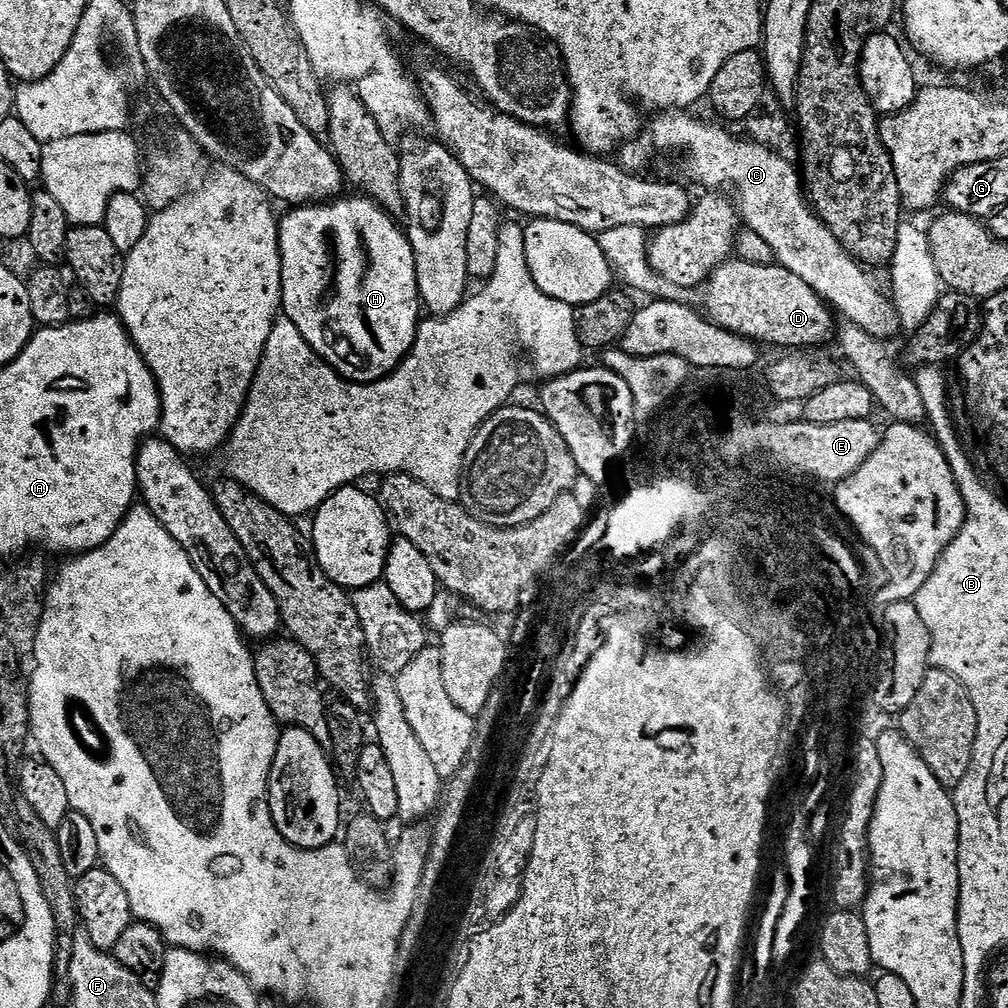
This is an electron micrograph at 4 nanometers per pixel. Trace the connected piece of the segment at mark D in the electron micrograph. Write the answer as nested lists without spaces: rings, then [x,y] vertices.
[[[729,258],[711,272],[706,281],[707,288],[707,315],[728,332],[746,336],[761,345],[777,344],[783,350],[812,350],[824,346],[831,336],[833,339],[833,313],[823,298],[810,290],[798,274],[790,274],[790,270],[775,262],[750,266],[750,262]]]

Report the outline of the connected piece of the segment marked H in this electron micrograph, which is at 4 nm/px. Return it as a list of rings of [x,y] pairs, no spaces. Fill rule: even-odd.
[[[352,194],[349,200],[337,198],[331,202],[321,202],[307,206],[296,206],[288,217],[279,221],[280,225],[280,257],[282,258],[282,312],[287,320],[298,326],[298,334],[306,338],[306,342],[325,360],[334,371],[345,380],[353,380],[356,384],[369,384],[375,380],[391,377],[392,372],[404,360],[408,359],[408,351],[416,341],[416,329],[422,323],[422,305],[418,290],[418,274],[414,262],[414,250],[408,241],[407,231],[400,228],[395,219],[389,216],[374,200],[363,194]]]

